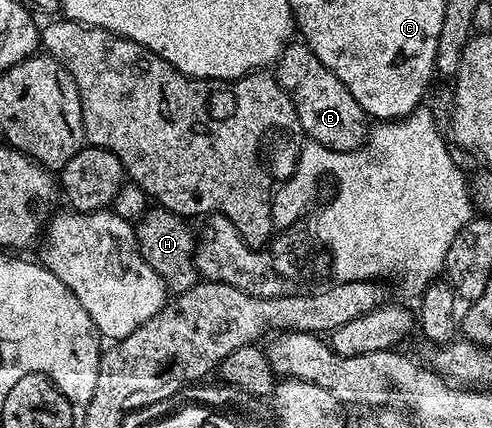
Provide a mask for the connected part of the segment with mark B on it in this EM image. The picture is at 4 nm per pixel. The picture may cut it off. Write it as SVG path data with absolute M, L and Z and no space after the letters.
M293 41L284 48L274 64L274 74L280 87L292 99L300 130L313 143L321 143L332 151L358 151L370 134L370 119L362 105L354 101L354 93L338 81L322 61L303 41Z

